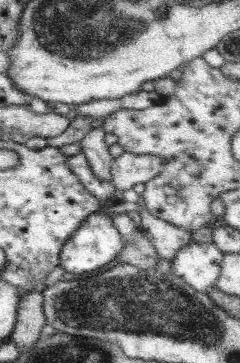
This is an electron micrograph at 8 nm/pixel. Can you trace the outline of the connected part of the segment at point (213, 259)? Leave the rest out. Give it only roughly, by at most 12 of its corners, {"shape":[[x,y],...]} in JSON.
{"shape":[[189,241],[170,271],[195,291],[216,284],[223,254],[213,241]]}

